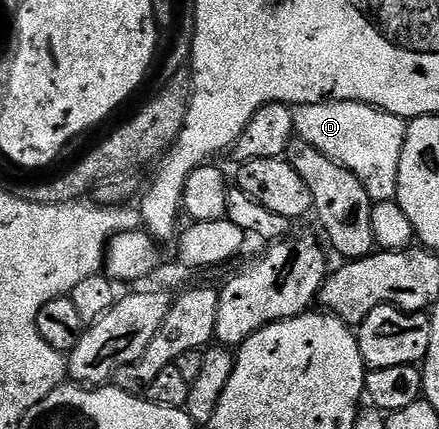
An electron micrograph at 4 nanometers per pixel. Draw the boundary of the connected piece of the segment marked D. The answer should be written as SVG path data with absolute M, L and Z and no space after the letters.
M318 102L305 104L293 109L293 124L298 138L313 144L317 152L331 158L337 164L349 168L361 180L365 192L372 203L394 202L397 192L397 172L401 168L401 148L405 148L407 122L376 106L366 106L363 102Z

